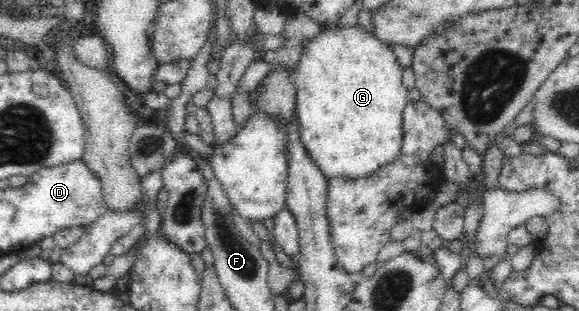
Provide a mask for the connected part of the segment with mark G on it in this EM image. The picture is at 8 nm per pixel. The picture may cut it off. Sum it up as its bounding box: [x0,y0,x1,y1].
[292,23,409,182]

